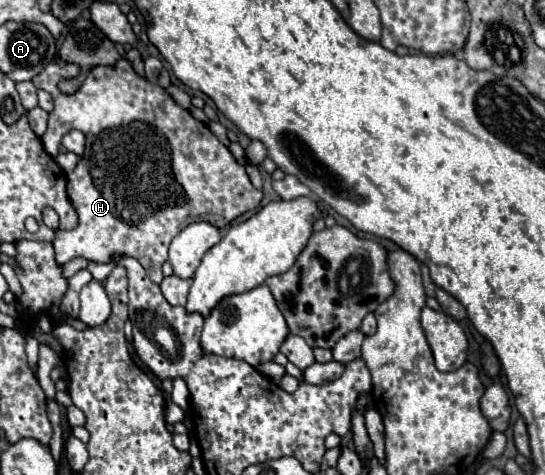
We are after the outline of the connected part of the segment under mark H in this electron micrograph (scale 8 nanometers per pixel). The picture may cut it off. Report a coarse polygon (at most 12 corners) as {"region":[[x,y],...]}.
{"region":[[126,59],[48,63],[44,151],[78,129],[74,257],[160,285],[192,221],[256,209],[244,165]]}

